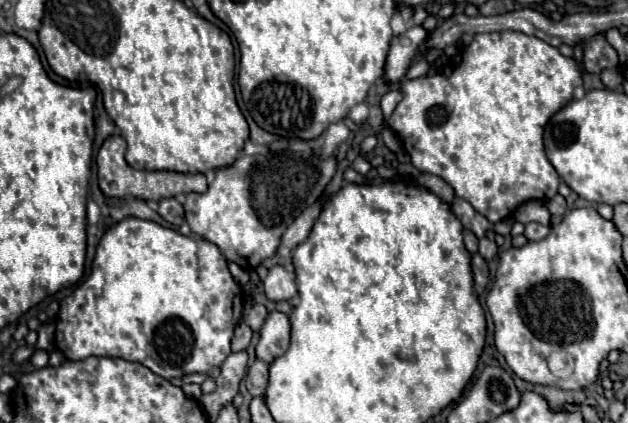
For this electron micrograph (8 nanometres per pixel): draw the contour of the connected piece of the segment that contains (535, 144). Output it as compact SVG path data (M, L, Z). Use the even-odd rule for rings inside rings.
M502 31L502 33L476 33L474 35L474 41L464 47L452 61L450 65L446 67L446 71L442 73L436 73L432 77L418 77L418 79L408 79L402 83L402 101L396 105L394 113L386 119L388 127L392 131L396 131L402 141L404 141L404 147L406 151L410 153L410 159L412 159L412 165L420 171L420 173L432 173L432 175L438 175L442 177L444 181L448 181L456 195L466 199L478 213L482 213L484 217L488 217L488 221L492 223L498 223L502 221L504 217L508 217L520 203L524 201L530 201L530 199L552 199L556 193L558 193L558 183L560 183L560 177L556 173L556 169L548 163L548 157L544 153L544 143L542 143L542 135L544 135L544 125L548 123L548 119L566 103L574 97L574 89L582 85L582 71L580 71L580 65L574 57L564 57L556 47L552 47L550 43L534 37L534 35L526 35L526 33L520 33L520 31Z

